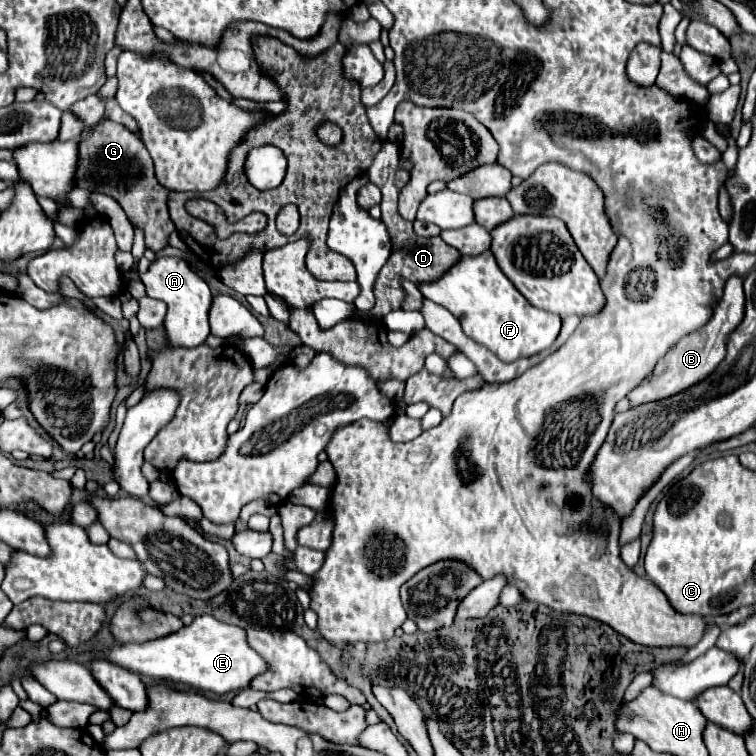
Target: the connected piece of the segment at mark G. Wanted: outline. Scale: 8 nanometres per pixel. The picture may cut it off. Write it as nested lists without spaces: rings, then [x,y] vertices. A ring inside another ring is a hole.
[[[99,122],[87,138],[79,142],[79,162],[75,170],[75,186],[91,192],[109,194],[125,210],[133,228],[143,230],[145,246],[159,252],[167,246],[169,234],[175,230],[167,212],[169,190],[155,178],[153,160],[145,144],[117,122]]]

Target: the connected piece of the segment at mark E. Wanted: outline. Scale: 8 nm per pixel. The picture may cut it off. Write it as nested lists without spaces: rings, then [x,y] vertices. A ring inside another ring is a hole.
[[[207,614],[195,616],[193,624],[185,626],[185,630],[169,634],[167,638],[157,638],[155,642],[145,642],[143,646],[115,644],[113,648],[105,650],[105,658],[127,670],[141,672],[157,680],[183,682],[215,694],[241,690],[249,686],[253,678],[269,670],[267,662],[255,650],[251,650],[247,634],[239,626],[223,624]]]

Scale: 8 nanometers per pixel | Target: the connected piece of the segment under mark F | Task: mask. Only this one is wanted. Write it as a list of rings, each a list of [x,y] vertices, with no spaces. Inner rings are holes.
[[[491,250],[477,256],[461,256],[439,280],[421,282],[417,288],[423,298],[447,308],[461,322],[461,328],[469,338],[487,346],[503,362],[539,354],[555,342],[561,328],[561,318],[557,314],[535,308],[525,300],[501,272]]]

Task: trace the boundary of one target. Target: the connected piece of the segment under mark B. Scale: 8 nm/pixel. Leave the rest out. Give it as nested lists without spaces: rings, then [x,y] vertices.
[[[733,274],[733,276],[729,276],[729,280],[725,284],[723,296],[717,302],[711,320],[705,326],[701,326],[699,330],[695,330],[695,332],[687,334],[685,338],[681,338],[675,346],[671,346],[667,350],[667,354],[663,358],[657,360],[653,372],[649,376],[645,376],[643,382],[635,390],[631,390],[627,394],[629,406],[635,408],[635,406],[641,406],[641,404],[647,404],[647,402],[657,402],[657,400],[671,398],[671,396],[675,396],[679,392],[685,392],[687,388],[695,386],[697,382],[705,380],[711,374],[711,370],[715,370],[723,362],[723,358],[727,354],[729,336],[741,324],[743,316],[745,316],[743,278],[737,276],[737,274]]]

